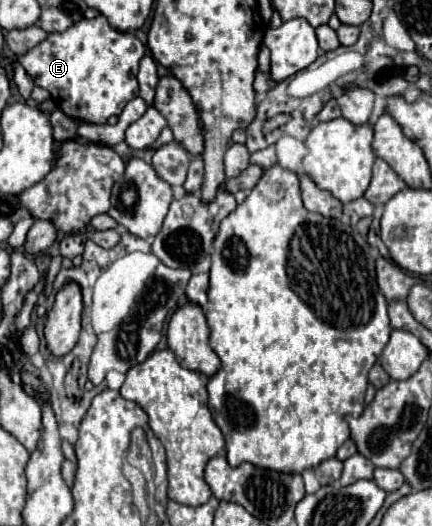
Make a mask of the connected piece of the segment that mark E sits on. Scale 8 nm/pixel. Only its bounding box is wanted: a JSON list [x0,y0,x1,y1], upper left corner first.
[21,16,143,124]

